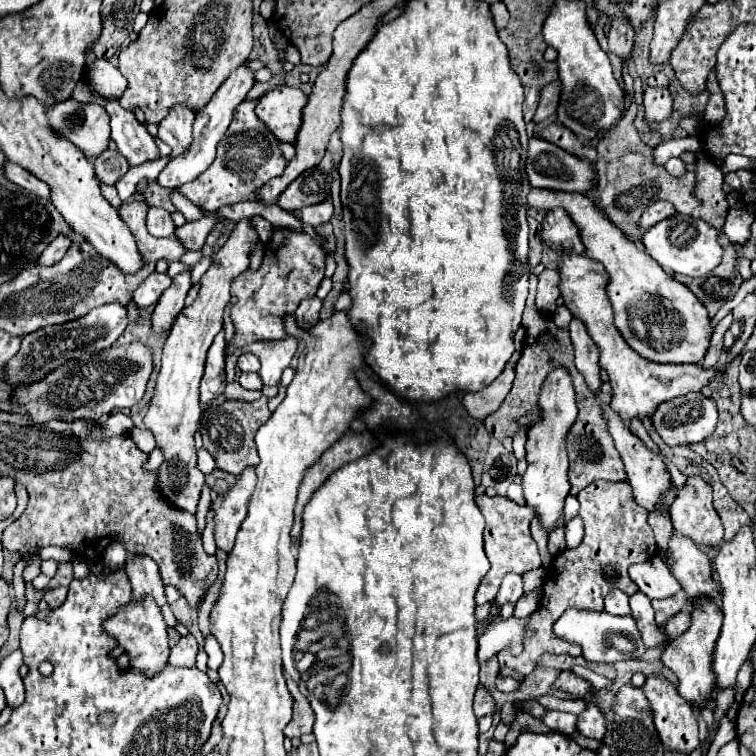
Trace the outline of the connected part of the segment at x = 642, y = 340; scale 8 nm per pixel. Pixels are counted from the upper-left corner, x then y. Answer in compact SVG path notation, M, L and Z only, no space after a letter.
M531 189L527 195L527 203L533 209L551 211L555 207L563 207L569 211L571 219L581 231L581 239L587 247L585 255L603 263L605 271L611 275L607 285L607 293L615 311L615 325L621 331L623 339L645 359L655 363L701 363L711 341L711 325L709 313L683 287L683 283L675 281L667 275L655 259L639 245L625 239L625 235L609 223L603 213L595 207L595 203L587 195L579 193L561 193L551 189Z

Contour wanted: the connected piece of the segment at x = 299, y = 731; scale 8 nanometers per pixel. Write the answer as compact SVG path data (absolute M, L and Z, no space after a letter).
M285 673L285 677L287 677L287 687L289 687L295 703L293 703L293 717L291 717L289 725L283 729L283 733L285 733L285 737L301 737L305 733L311 733L311 727L315 723L315 715L313 715L307 699L299 693L297 683L287 673Z

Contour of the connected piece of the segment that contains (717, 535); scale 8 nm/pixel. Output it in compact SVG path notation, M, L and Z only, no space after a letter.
M697 475L677 493L671 505L671 521L679 535L693 539L703 547L717 547L723 541L723 525L713 507L711 485Z

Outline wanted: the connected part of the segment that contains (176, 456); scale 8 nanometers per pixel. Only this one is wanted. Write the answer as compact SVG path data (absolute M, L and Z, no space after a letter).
M241 219L235 225L227 243L217 253L213 253L213 265L201 277L201 289L197 299L191 303L191 307L183 307L175 317L173 329L163 347L161 371L157 377L155 393L143 419L145 427L153 433L155 443L165 459L157 469L157 487L169 505L189 513L195 513L201 487L205 483L203 473L197 469L195 453L195 433L201 417L199 381L203 375L205 355L213 343L213 337L223 329L223 309L231 299L229 295L231 279L241 275L241 271L249 267L249 253L255 247L255 243L257 233L253 231L249 219Z

